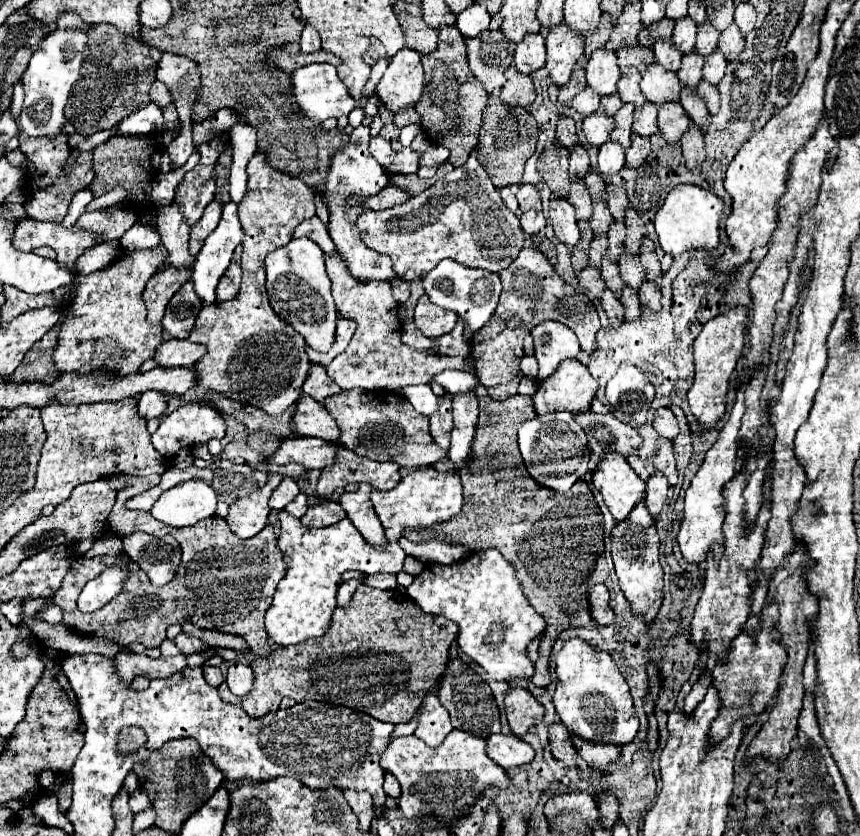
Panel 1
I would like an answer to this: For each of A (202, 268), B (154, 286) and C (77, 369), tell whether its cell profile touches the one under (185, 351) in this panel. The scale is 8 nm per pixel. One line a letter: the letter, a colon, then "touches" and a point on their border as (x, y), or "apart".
A: apart
B: apart
C: touches (156, 349)

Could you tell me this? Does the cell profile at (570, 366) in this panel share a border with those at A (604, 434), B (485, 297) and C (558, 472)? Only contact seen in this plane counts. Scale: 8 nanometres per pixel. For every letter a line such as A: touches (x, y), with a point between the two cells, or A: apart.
A: touches (581, 411)
B: apart
C: touches (555, 411)

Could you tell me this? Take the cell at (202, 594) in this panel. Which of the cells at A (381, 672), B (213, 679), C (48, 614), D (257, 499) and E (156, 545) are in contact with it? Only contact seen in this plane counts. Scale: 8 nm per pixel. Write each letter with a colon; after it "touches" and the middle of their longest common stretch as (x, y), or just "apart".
A: touches (262, 655)
B: apart
C: touches (60, 608)
D: touches (243, 538)
E: touches (178, 565)

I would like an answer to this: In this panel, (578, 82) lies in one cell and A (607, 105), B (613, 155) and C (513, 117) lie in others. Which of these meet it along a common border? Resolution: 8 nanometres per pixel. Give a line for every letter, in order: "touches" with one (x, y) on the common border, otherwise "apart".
A: apart
B: apart
C: apart

